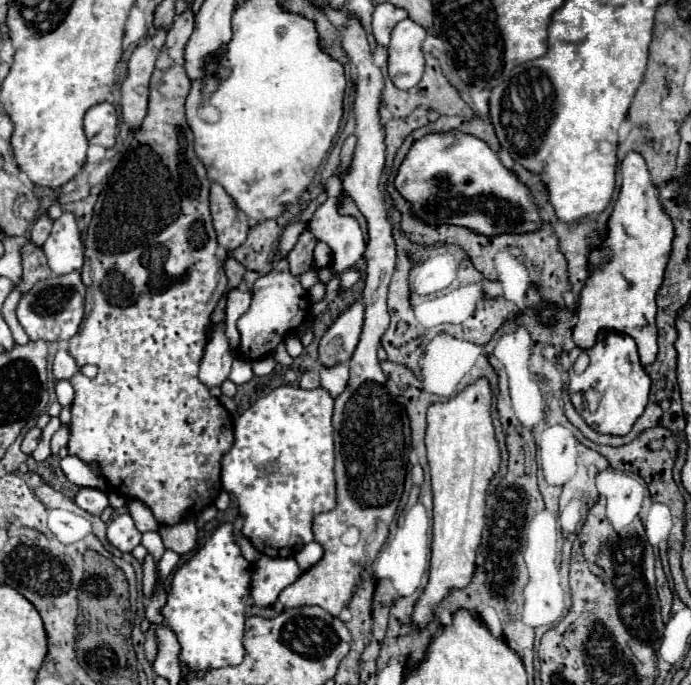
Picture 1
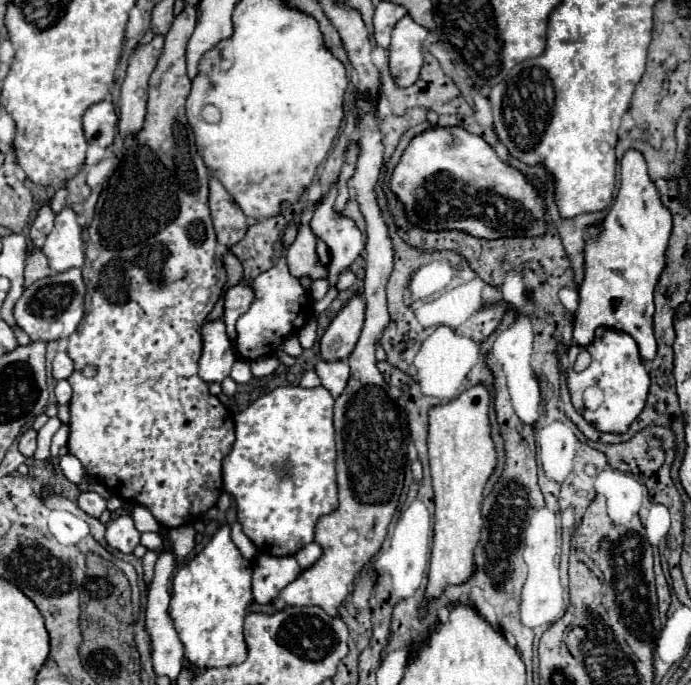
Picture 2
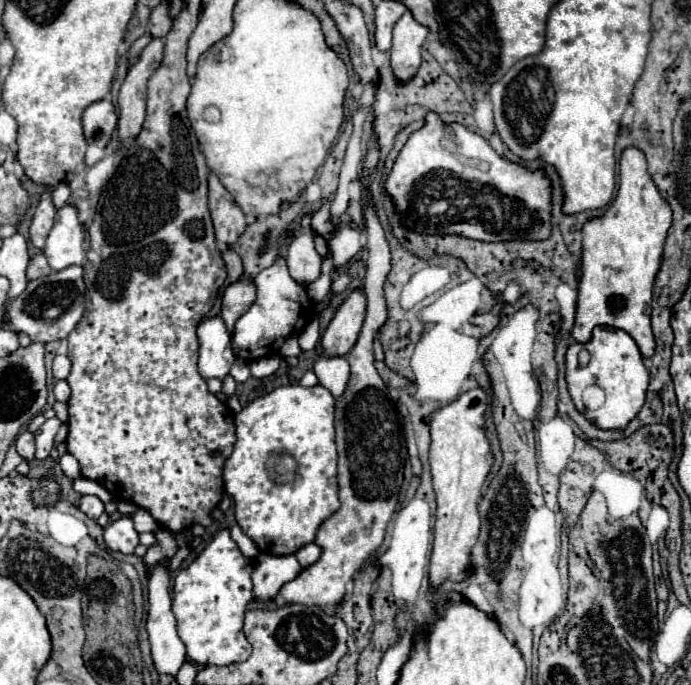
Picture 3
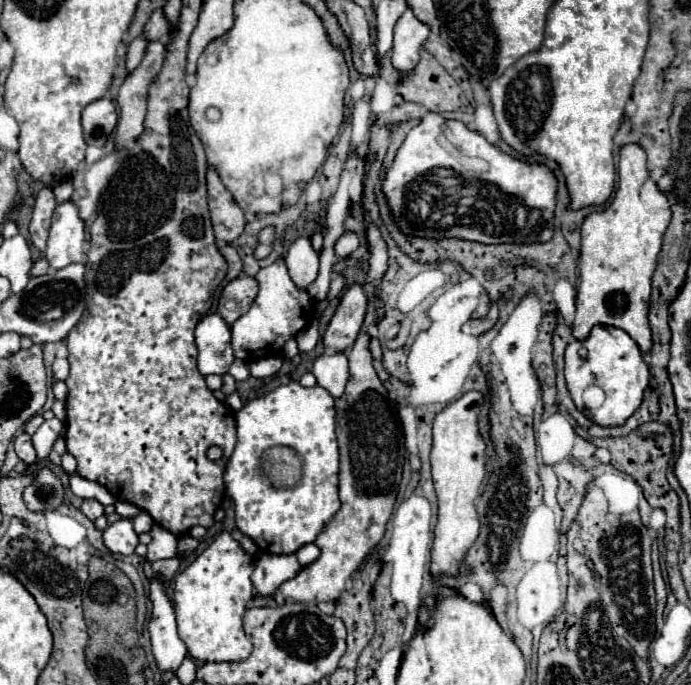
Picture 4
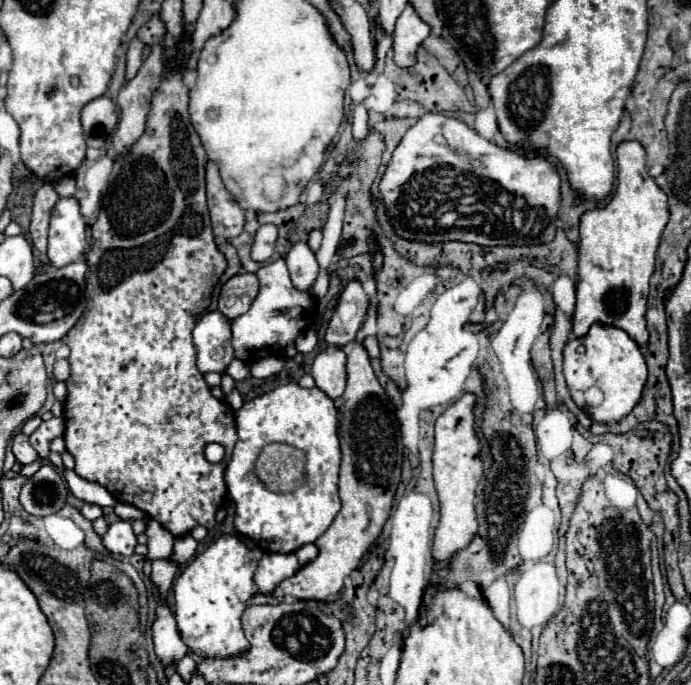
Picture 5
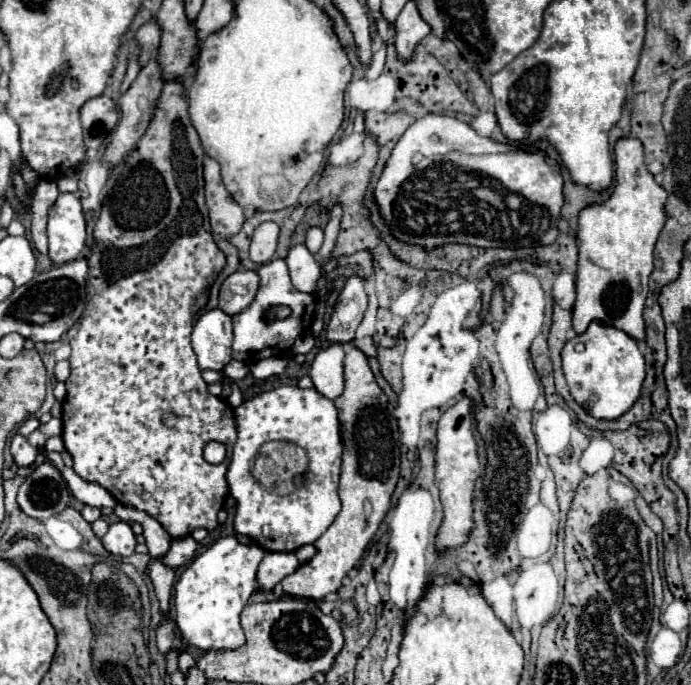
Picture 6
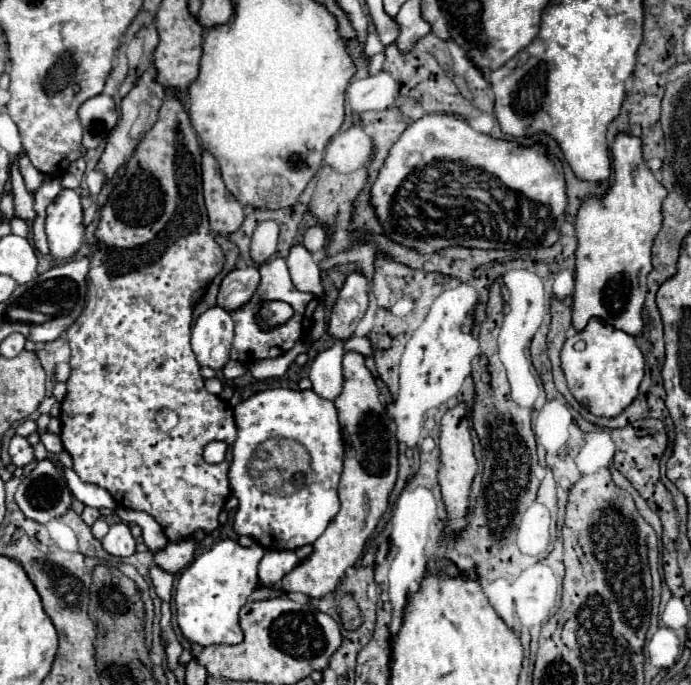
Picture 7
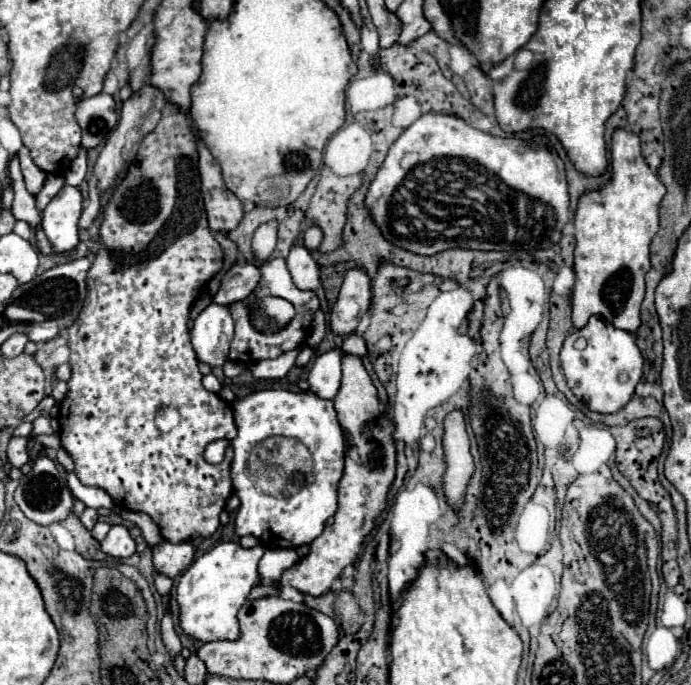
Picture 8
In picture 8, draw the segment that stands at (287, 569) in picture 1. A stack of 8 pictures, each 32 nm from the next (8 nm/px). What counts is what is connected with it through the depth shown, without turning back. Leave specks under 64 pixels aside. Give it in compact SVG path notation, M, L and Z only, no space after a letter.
M266 548L260 564L258 564L258 572L262 580L278 580L282 570L290 568L294 562L298 560L298 554L294 548Z

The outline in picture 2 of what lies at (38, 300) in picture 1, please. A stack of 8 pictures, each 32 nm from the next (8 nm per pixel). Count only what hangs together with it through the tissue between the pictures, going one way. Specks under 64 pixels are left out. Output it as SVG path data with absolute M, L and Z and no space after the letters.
M70 268L66 272L52 274L48 278L36 280L32 286L24 290L24 294L14 304L14 320L18 328L22 328L34 342L36 340L52 342L68 338L84 316L84 296L86 296L86 286L82 282L80 268Z

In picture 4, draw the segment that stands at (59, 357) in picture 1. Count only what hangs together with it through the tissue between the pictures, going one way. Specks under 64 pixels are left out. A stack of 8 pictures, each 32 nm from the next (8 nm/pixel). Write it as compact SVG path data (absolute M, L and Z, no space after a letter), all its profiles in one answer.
M56 358L52 368L54 368L54 378L56 380L66 380L68 374L70 374L70 364L68 364L66 358Z

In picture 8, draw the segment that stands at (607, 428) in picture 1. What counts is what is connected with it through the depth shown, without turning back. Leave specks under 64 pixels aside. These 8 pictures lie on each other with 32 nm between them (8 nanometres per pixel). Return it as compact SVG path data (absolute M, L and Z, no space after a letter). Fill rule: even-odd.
M590 316L584 328L574 330L570 336L566 336L560 360L562 360L562 372L574 396L582 400L590 410L602 414L616 412L630 400L638 380L642 378L642 362L644 362L634 342L634 334L614 328L612 324L606 324L600 316ZM580 336L584 336L588 342L584 350L576 350L572 346Z

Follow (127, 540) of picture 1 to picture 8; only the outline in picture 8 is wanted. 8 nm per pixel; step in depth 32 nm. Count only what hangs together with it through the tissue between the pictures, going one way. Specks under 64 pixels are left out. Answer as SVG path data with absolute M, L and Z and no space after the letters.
M112 526L102 542L102 552L114 558L128 558L136 552L136 542L124 526Z

